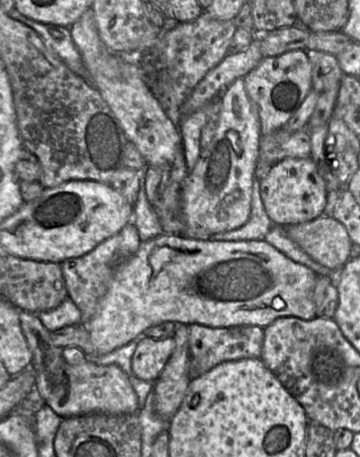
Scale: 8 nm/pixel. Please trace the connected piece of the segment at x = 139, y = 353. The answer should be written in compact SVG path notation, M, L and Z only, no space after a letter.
M143 335L137 340L131 358L132 371L137 378L154 382L174 350L173 336L152 338Z

